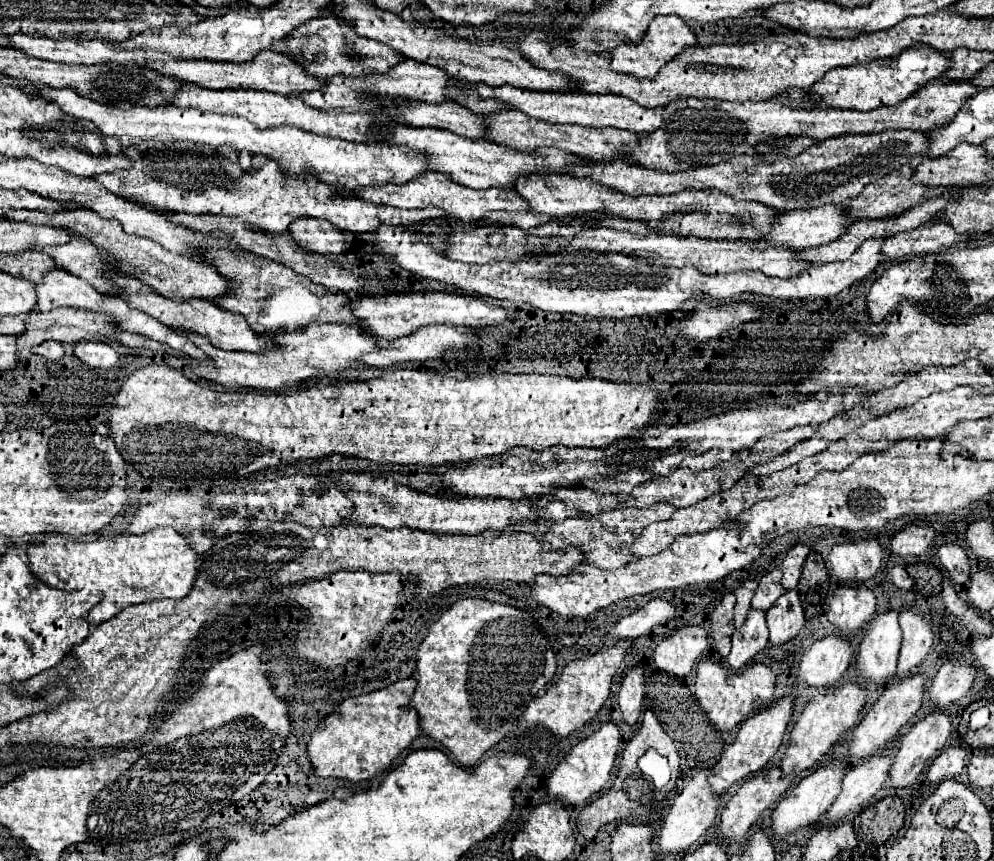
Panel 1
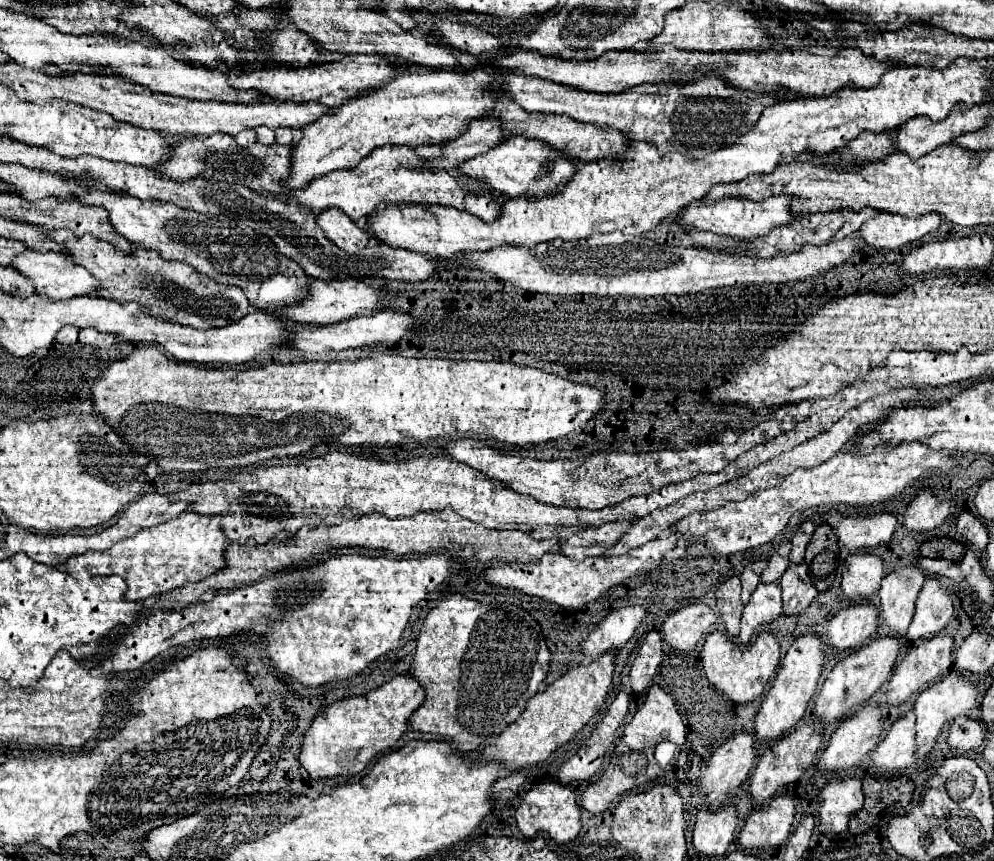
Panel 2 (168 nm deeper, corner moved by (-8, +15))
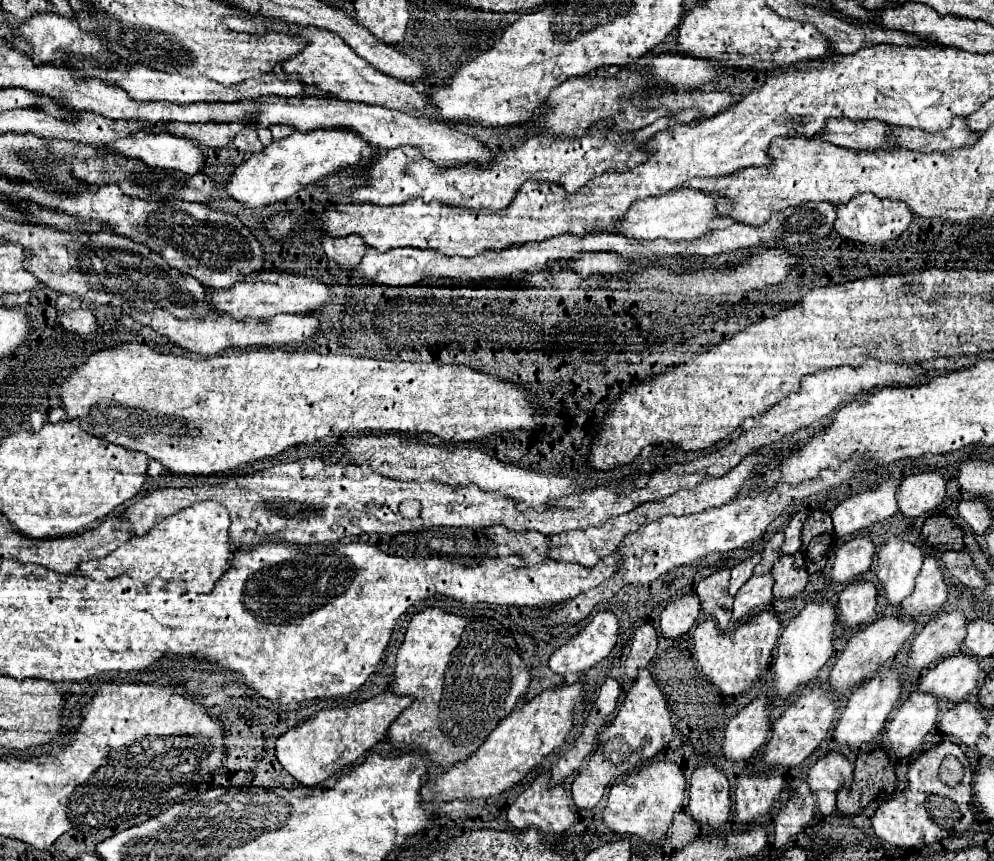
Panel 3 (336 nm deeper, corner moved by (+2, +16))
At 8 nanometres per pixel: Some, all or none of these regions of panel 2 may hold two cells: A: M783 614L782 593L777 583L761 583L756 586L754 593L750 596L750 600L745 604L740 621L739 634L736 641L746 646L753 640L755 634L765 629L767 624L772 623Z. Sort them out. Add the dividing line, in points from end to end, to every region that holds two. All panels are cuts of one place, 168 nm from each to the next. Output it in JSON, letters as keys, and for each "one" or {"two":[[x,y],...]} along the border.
{"A":"one"}

